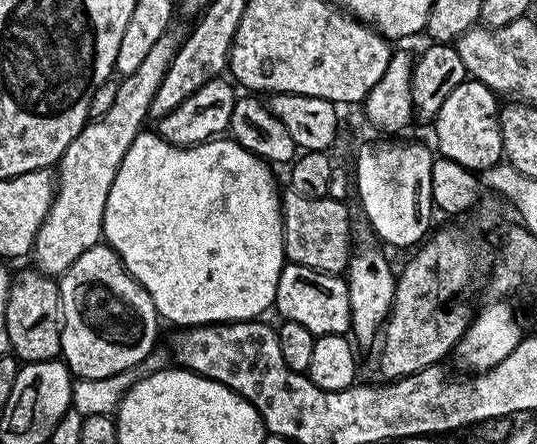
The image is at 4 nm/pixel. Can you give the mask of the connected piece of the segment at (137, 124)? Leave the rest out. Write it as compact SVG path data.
M176 32L164 33L151 47L147 59L139 63L139 68L124 74L117 81L118 90L112 106L99 118L90 119L71 139L67 151L63 151L61 160L55 166L55 192L53 202L33 240L32 264L37 272L48 277L60 278L91 247L99 244L103 237L103 211L107 207L107 195L127 147L146 128L151 99L163 83L163 75L177 53L179 37Z

